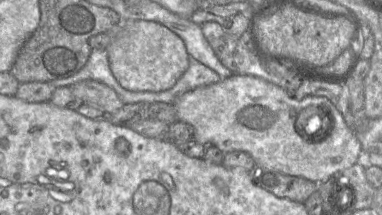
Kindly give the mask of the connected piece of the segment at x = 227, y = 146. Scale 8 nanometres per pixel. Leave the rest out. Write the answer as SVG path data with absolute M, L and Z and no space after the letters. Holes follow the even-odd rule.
M231 75L228 78L224 78L220 80L217 83L201 86L198 88L195 88L193 90L190 90L188 92L185 92L181 96L179 96L175 102L173 103L177 118L179 121L183 121L185 123L190 124L194 129L194 136L193 140L197 141L198 143L204 145L204 146L215 146L218 149L220 149L223 153L228 153L232 151L244 151L250 154L256 164L260 164L262 166L268 167L270 169L276 170L278 172L281 172L283 174L287 175L293 175L293 176L299 176L306 178L308 180L314 181L316 183L323 183L327 181L330 178L336 178L337 176L340 176L340 174L347 168L351 167L352 165L356 164L357 162L360 162L363 160L363 149L361 146L360 141L357 138L357 135L353 129L351 129L345 122L344 117L339 112L339 110L332 104L330 100L328 100L326 97L322 96L306 96L302 99L296 99L291 96L289 96L284 89L282 89L280 86L275 85L271 82L268 82L264 79L250 76L250 75ZM308 107L319 107L322 109L319 109L319 112L323 110L323 112L326 112L327 117L330 118L330 122L327 127L327 132L325 134L321 134L319 139L308 139L307 137L302 137L295 128L295 120L298 116L298 114L308 108Z

